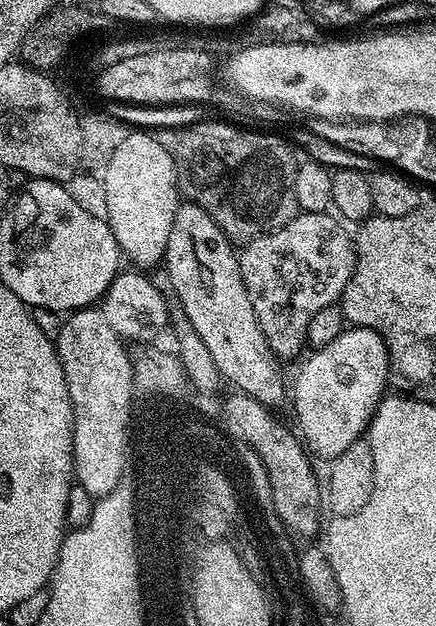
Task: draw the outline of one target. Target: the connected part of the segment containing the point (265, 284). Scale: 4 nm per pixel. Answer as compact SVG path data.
M296 212L295 217L288 225L281 229L274 229L272 233L261 235L257 239L246 242L242 246L241 252L238 254L239 266L241 267L241 279L245 283L245 287L249 291L249 303L253 303L253 311L257 315L257 323L261 327L261 331L265 335L265 339L269 343L269 347L275 352L275 356L280 359L286 357L295 357L307 345L307 328L313 315L317 315L317 311L321 311L321 307L329 307L336 304L342 298L345 287L349 283L349 279L355 270L355 243L352 234L346 233L344 222L338 216L326 213L304 213Z

